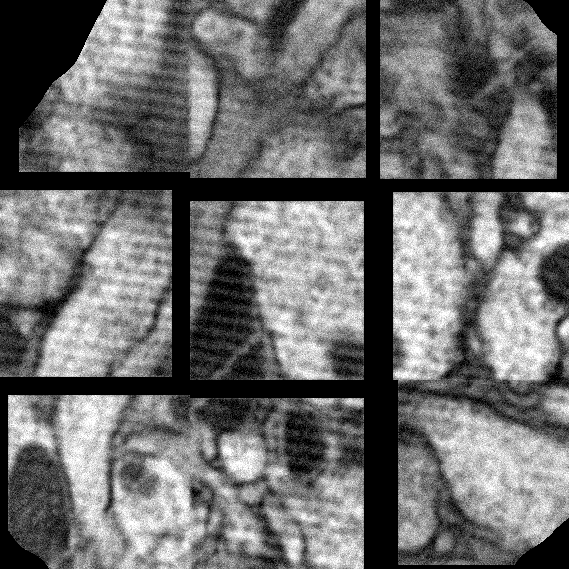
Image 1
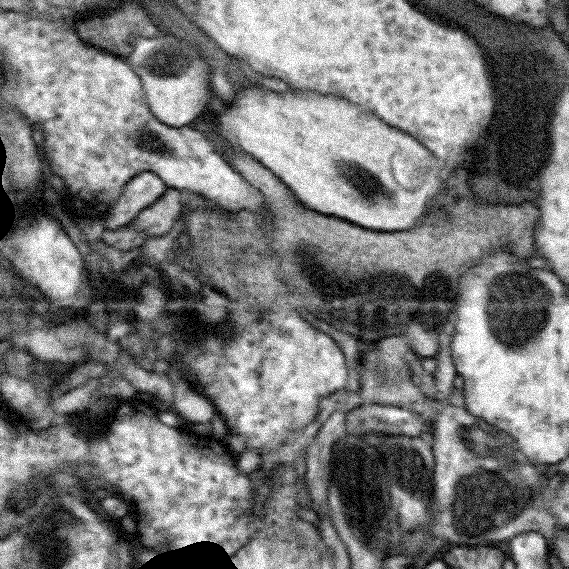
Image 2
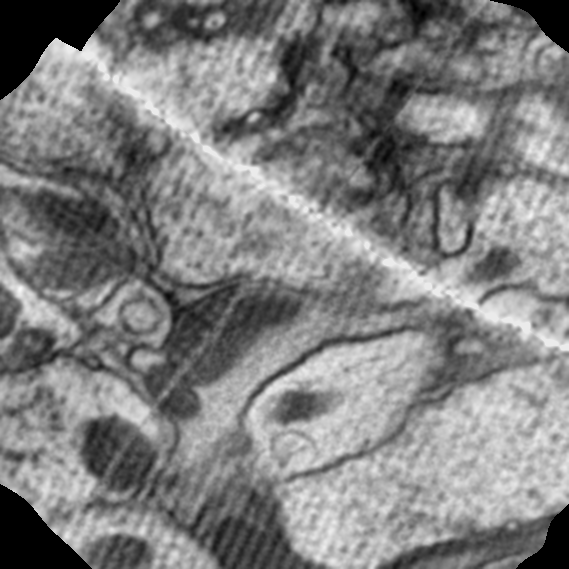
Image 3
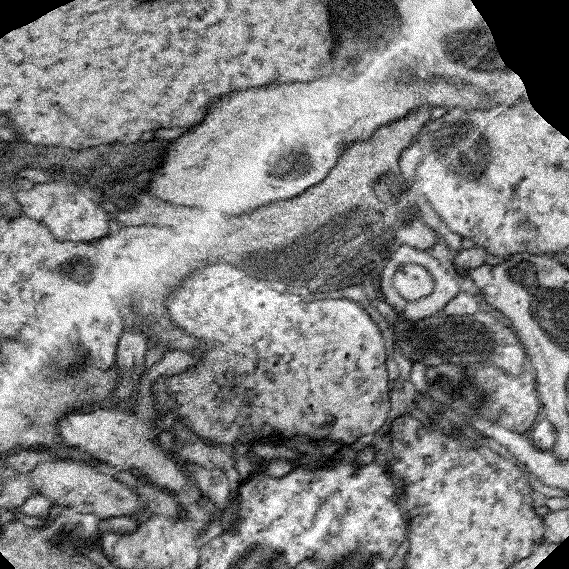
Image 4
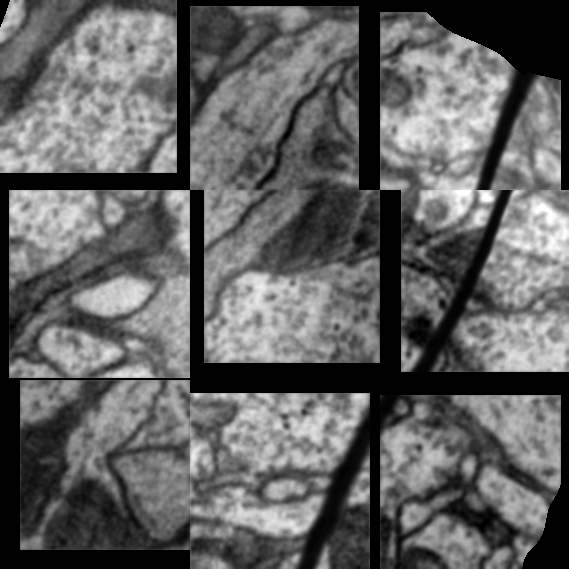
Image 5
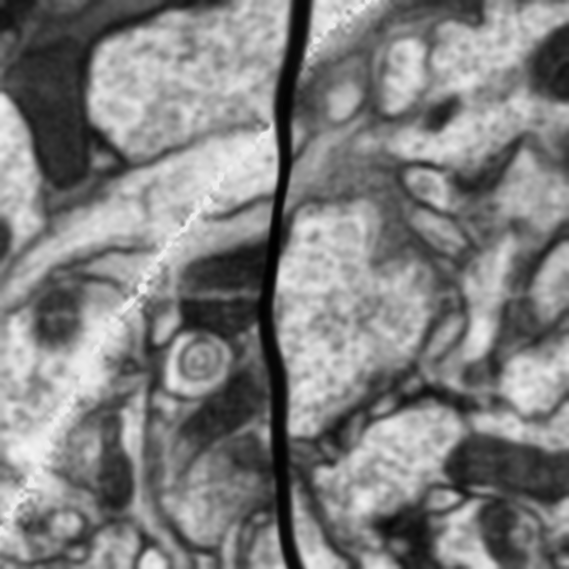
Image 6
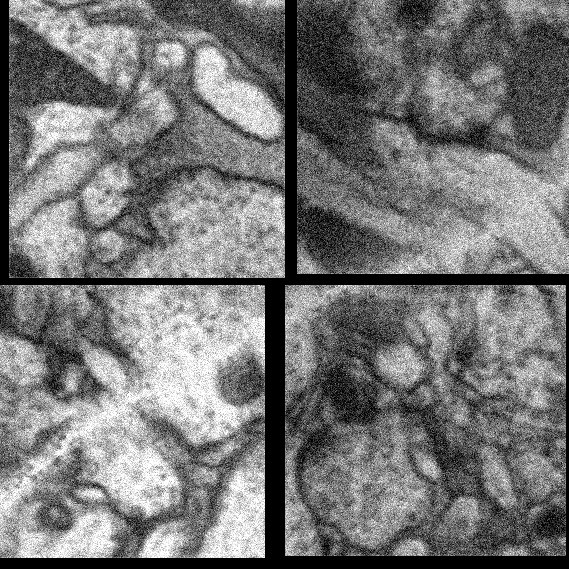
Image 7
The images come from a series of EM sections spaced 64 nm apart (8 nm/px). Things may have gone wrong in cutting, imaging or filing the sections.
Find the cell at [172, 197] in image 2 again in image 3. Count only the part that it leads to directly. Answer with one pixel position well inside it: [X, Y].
[421, 218]

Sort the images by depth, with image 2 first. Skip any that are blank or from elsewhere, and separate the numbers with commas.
2, 3, 4, 6, 5, 1, 7

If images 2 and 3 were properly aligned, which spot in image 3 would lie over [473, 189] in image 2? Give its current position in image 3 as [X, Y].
[239, 488]

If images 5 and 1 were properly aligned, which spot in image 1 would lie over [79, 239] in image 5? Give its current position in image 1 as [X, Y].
[160, 86]

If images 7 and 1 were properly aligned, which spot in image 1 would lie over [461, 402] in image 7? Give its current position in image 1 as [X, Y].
[224, 526]

